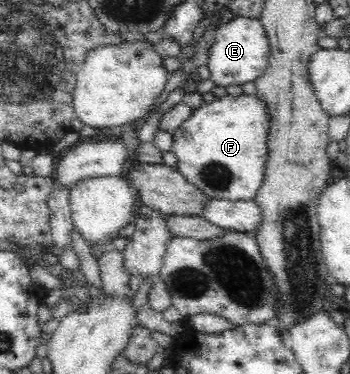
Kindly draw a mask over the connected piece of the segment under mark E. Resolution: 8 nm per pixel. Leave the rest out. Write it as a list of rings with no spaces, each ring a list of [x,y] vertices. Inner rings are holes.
[[[236,16],[215,34],[209,50],[208,79],[215,86],[226,86],[254,82],[267,70],[270,62],[270,43],[264,25],[257,18]]]

